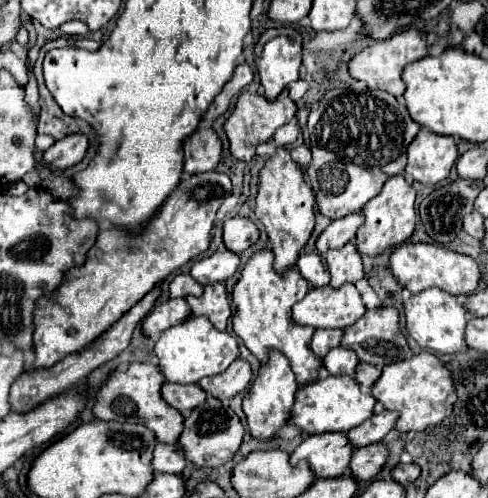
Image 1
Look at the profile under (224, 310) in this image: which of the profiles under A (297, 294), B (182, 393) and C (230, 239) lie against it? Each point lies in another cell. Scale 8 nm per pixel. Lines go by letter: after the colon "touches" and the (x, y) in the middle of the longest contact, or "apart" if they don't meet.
A: touches (233, 307)
B: apart
C: apart

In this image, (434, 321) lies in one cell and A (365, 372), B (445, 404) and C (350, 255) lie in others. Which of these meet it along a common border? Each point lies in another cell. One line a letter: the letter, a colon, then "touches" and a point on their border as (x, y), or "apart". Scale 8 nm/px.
A: apart
B: touches (431, 352)
C: apart

